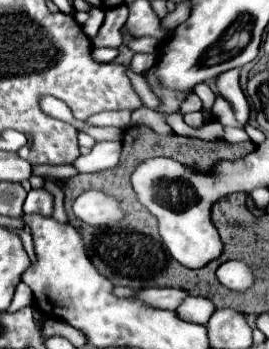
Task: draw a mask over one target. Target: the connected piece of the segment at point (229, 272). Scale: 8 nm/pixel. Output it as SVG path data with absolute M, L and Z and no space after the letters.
M229 260L225 264L221 264L217 268L217 278L223 286L227 286L231 290L239 290L239 292L253 286L253 272L241 260Z

